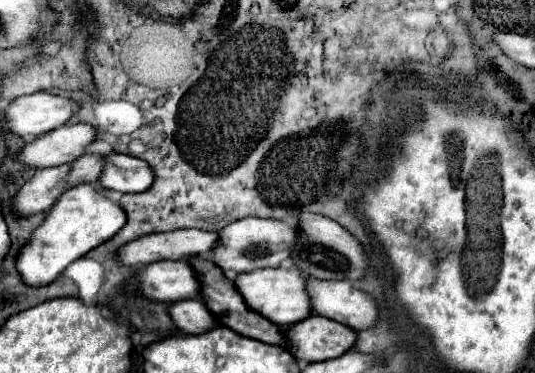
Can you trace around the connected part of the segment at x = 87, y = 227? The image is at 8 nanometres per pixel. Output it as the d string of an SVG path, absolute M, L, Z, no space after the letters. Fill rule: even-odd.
M90 183L76 185L56 201L44 223L34 231L30 243L20 251L16 267L26 285L32 287L48 285L56 277L60 277L72 261L80 259L90 249L114 237L114 233L118 233L124 225L126 225L124 209L116 201L108 199L108 195L100 187Z

